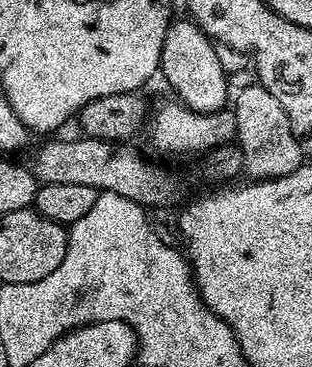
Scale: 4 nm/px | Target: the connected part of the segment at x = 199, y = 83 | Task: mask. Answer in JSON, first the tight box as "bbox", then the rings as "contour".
{"bbox":[161,18,228,114],"contour":[[[189,18],[175,19],[164,38],[162,47],[161,75],[166,75],[170,88],[175,92],[177,99],[185,104],[192,112],[214,114],[222,107],[227,107],[228,75],[220,66],[217,57],[218,48],[212,43],[209,36]]]}

